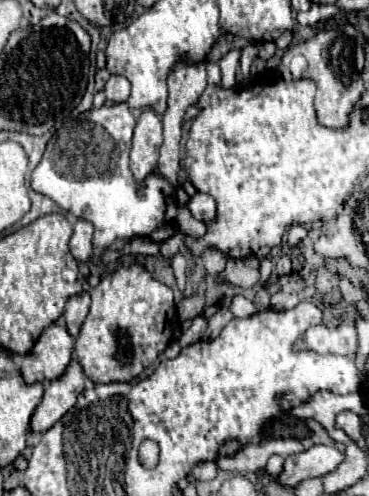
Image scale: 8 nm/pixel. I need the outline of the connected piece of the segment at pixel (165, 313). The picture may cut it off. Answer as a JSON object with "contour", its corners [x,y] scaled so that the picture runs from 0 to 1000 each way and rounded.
{"contour":[[[379,532],[320,536],[244,589],[249,613],[217,677],[206,681],[206,730],[266,774],[358,770],[469,683],[480,655],[472,589]]]}

